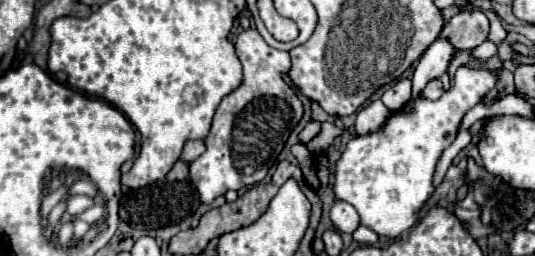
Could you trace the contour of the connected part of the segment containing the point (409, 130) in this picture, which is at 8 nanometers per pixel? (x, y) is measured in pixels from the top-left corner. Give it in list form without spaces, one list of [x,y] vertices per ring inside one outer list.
[[[459,67],[449,93],[445,93],[441,99],[427,101],[425,97],[417,97],[415,105],[411,105],[411,113],[393,113],[381,131],[375,131],[375,133],[369,133],[363,137],[353,137],[347,143],[347,147],[335,167],[333,189],[335,189],[337,199],[351,203],[361,217],[361,225],[373,229],[377,235],[387,235],[387,237],[395,239],[401,233],[409,231],[419,219],[421,205],[433,193],[431,179],[433,179],[437,159],[455,141],[457,127],[459,127],[459,121],[463,119],[463,115],[495,87],[495,81],[497,81],[497,73],[489,73],[489,71],[483,71],[477,67],[475,69]]]

